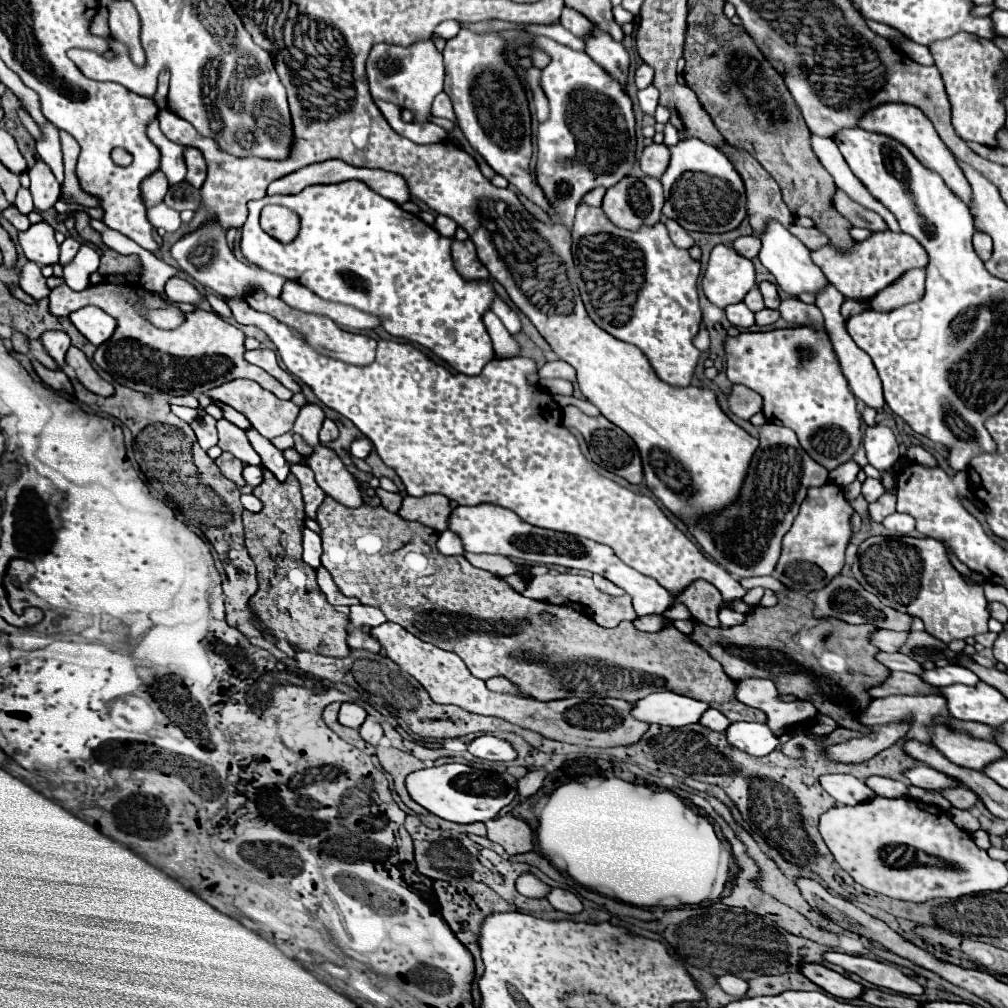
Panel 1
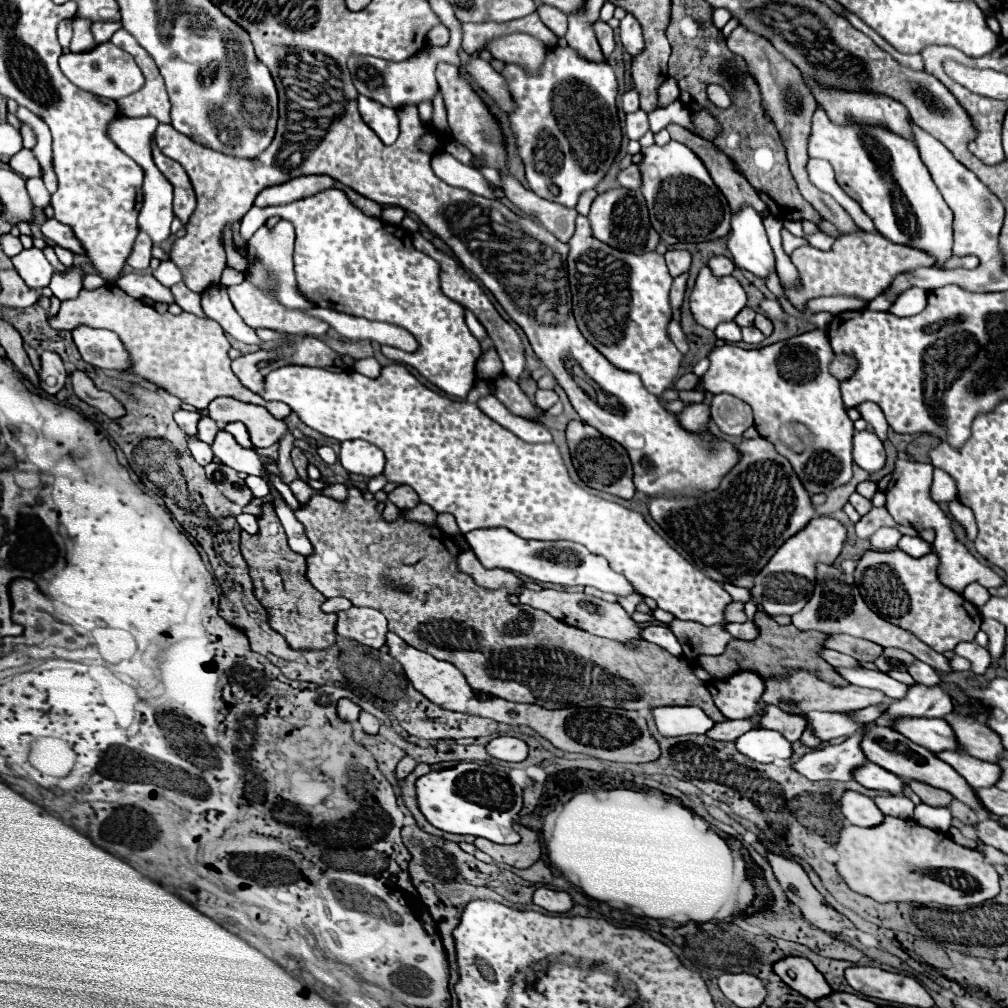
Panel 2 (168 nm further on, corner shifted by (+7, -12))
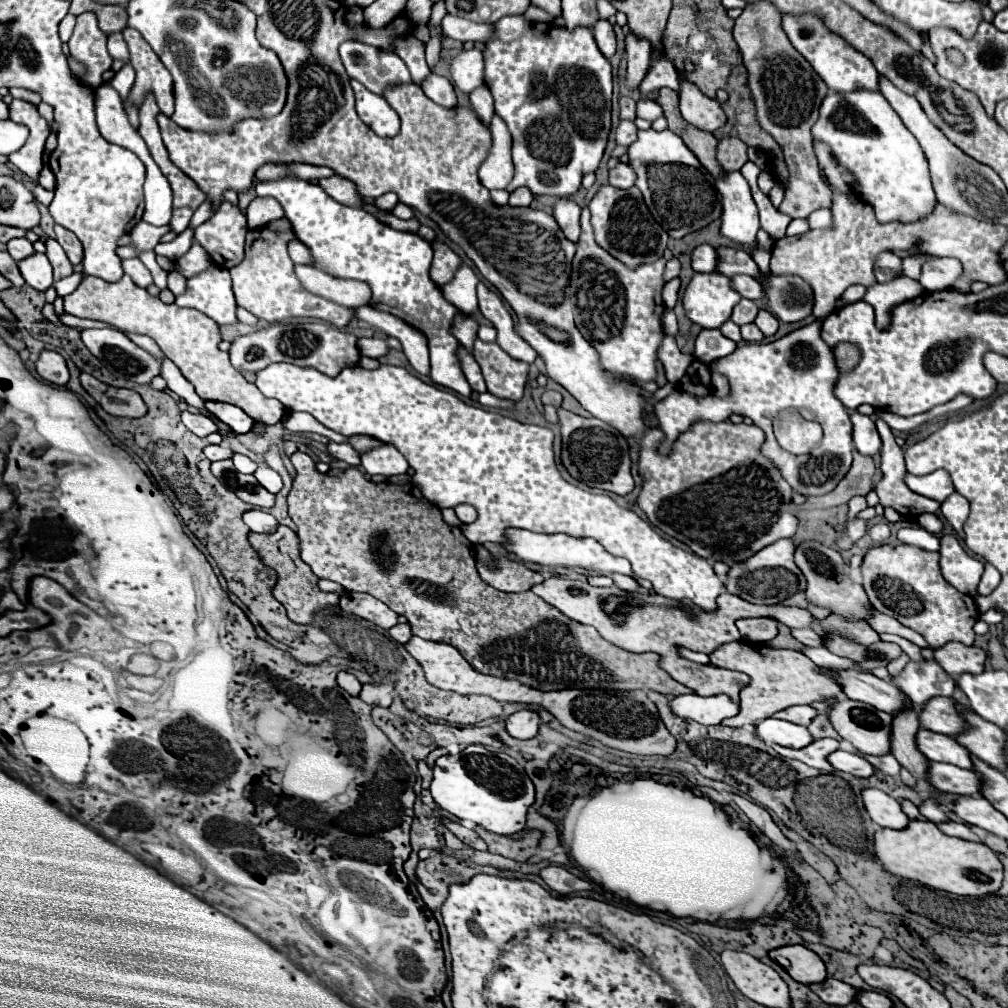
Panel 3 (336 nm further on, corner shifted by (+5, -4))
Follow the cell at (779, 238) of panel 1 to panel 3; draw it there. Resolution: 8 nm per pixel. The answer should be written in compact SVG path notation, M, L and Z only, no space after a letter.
M738 170L724 172L716 178L716 188L722 196L722 234L742 246L754 246L760 222L748 182Z

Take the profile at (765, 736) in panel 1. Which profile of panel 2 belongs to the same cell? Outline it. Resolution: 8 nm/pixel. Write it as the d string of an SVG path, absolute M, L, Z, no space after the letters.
M756 728L742 734L736 742L736 750L754 762L770 764L774 760L786 760L792 754L792 744L780 736L780 732Z

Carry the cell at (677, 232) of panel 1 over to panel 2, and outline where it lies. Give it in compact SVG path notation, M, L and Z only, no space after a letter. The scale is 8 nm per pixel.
M668 250L666 252L666 264L668 264L668 270L672 276L680 276L684 272L688 272L690 268L690 262L692 262L692 256L688 250Z

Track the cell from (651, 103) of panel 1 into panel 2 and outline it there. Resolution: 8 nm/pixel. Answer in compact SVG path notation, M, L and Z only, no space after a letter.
M644 110L632 112L626 116L626 134L630 140L640 140L650 130L648 114Z

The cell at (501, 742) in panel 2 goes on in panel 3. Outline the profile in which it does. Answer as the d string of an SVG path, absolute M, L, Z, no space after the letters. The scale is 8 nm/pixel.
M518 710L506 720L506 730L514 738L534 738L538 734L540 716L536 710Z

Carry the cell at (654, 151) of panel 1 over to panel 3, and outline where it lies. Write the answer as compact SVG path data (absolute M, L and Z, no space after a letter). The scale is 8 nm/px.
M618 164L616 168L610 170L610 184L614 184L614 188L632 188L634 186L634 170L628 164Z

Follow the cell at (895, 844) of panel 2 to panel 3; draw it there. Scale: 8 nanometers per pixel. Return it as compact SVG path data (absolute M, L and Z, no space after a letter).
M912 820L910 828L904 830L880 830L874 836L874 856L882 866L906 880L918 880L934 890L944 890L962 896L984 896L992 894L1002 886L1002 862L986 846L952 838L942 834L936 824Z

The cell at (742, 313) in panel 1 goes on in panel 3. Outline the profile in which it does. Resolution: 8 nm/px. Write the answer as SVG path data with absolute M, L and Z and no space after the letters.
M728 320L726 324L722 324L720 332L722 332L726 338L734 340L734 342L742 342L742 336L740 336L740 326L736 326L732 320Z

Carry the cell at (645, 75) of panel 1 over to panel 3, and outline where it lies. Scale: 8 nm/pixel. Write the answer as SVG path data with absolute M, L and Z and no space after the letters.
M620 98L620 120L636 118L636 102L632 98Z

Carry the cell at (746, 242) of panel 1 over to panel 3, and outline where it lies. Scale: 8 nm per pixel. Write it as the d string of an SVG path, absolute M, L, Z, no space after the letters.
M700 244L692 252L692 268L694 272L712 272L716 268L718 254L716 248L710 244Z

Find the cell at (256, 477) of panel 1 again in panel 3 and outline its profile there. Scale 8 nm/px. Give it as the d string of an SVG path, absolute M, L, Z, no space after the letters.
M258 466L256 472L254 472L254 476L256 476L256 480L258 480L268 492L278 494L278 492L282 490L282 478L280 478L280 474L278 474L276 470L272 470L272 468L268 468L268 466Z

